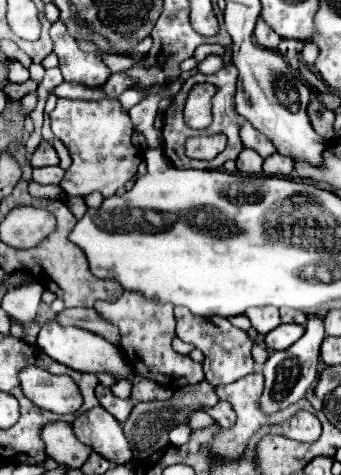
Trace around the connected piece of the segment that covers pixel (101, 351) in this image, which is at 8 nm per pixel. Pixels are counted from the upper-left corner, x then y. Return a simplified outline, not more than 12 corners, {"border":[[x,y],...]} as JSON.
{"border":[[45,322],[39,348],[77,372],[123,380],[127,358],[103,336]]}

